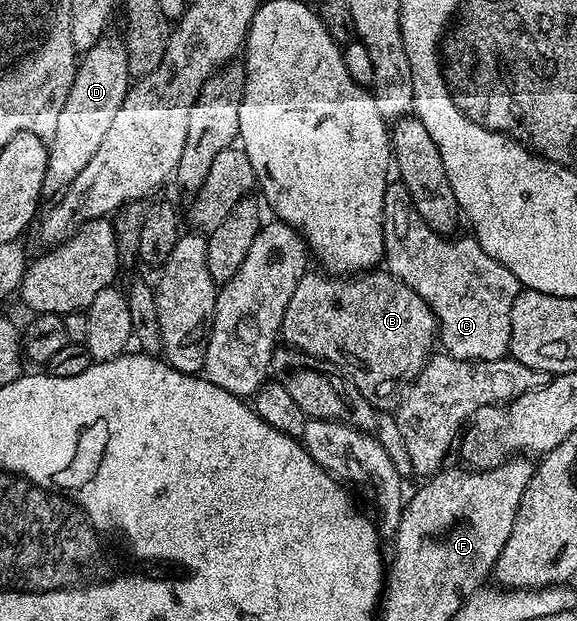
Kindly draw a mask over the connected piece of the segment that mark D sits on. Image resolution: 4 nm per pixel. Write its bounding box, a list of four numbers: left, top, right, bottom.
[44,38,129,196]

